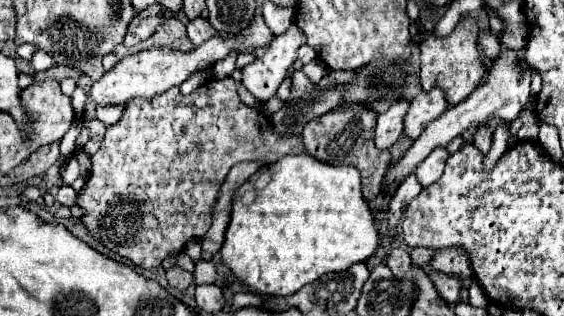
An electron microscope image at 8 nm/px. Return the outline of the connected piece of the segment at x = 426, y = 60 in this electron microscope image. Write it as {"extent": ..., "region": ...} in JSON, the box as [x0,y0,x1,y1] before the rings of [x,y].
{"extent":[419,16,487,104],"region":[[[465,16],[457,22],[455,30],[449,36],[437,36],[429,32],[425,40],[419,44],[421,50],[421,86],[425,92],[431,88],[441,88],[447,94],[447,102],[459,104],[463,102],[487,76],[487,66],[481,60],[479,48],[477,48],[477,22],[471,16]]]}

